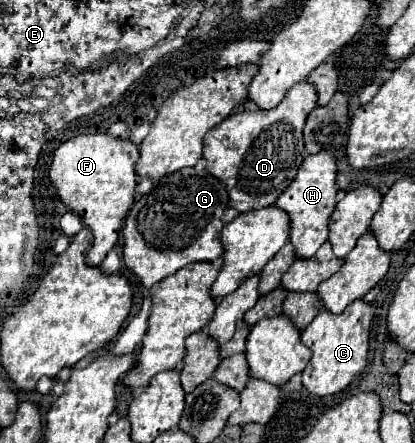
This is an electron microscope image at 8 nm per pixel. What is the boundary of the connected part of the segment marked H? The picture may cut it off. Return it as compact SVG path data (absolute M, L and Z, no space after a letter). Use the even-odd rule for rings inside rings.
M322 150L320 154L312 154L312 156L304 158L294 182L276 200L276 206L286 210L290 216L290 222L292 222L290 242L296 246L298 258L314 256L316 250L328 240L328 234L330 234L328 224L330 224L330 216L336 208L336 194L338 194L336 160L332 154Z

